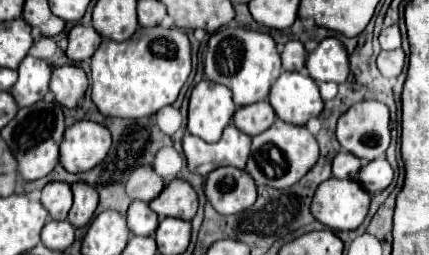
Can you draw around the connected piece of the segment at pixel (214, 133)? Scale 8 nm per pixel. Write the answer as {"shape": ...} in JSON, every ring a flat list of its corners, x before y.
{"shape":[[201,80,189,98,189,124,187,130,205,142,217,142,223,128,231,122,235,104,231,90,209,80]]}

